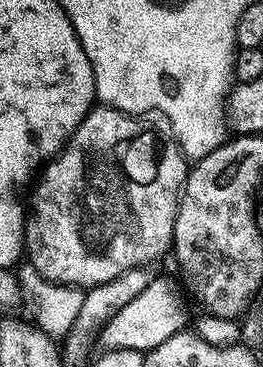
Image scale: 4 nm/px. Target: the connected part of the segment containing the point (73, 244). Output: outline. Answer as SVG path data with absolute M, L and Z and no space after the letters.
M95 106L84 117L84 121L80 121L80 125L72 133L72 137L66 142L65 147L41 168L40 174L33 184L34 192L31 195L29 192L28 195L24 255L45 279L51 279L53 283L68 283L71 287L83 289L99 287L101 283L107 283L120 277L120 273L128 273L133 267L151 264L152 259L158 258L165 251L167 254L171 250L174 241L174 226L178 216L178 201L188 174L188 160L179 149L178 142L174 140L174 129L170 120L165 117L159 118L157 127L150 119L153 118L128 115L125 111L118 111L115 107Z

